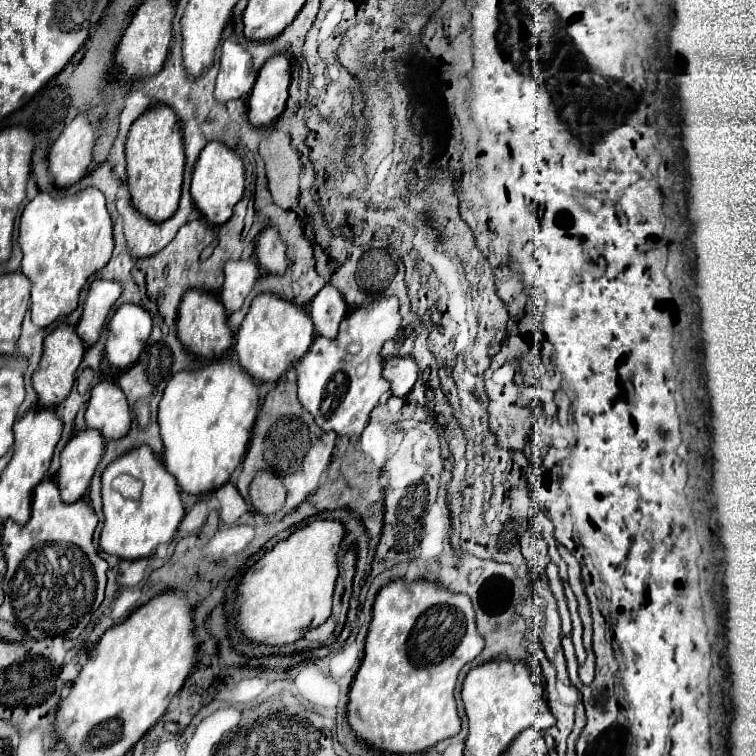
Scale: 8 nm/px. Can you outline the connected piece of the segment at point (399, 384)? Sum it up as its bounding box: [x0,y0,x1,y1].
[384,356,418,398]

